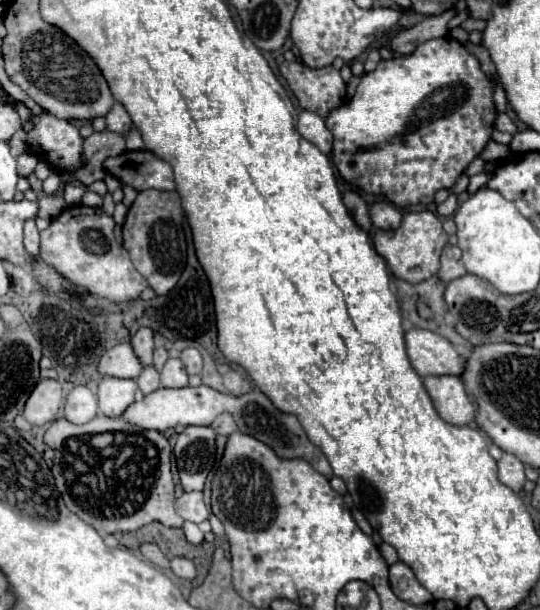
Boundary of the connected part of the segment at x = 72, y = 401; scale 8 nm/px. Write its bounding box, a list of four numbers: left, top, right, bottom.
[65,386,99,424]

